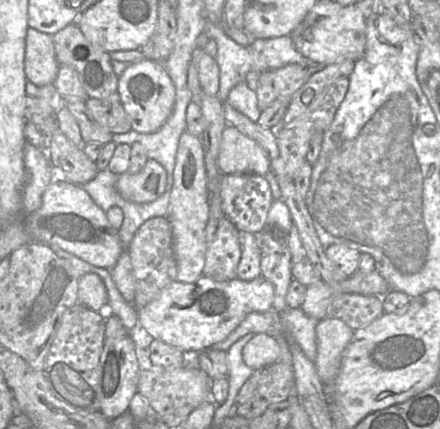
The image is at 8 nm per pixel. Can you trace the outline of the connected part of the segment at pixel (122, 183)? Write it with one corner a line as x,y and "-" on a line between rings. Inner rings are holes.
148,159
140,172
118,175
116,189
123,199
147,203
158,199
167,187
167,171
156,160

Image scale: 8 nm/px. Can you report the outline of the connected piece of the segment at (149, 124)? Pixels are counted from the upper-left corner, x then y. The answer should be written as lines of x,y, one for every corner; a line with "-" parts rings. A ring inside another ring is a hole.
149,59
128,64
119,75
116,92
120,96
132,130
140,133
157,131
171,115
176,97
175,86
163,63

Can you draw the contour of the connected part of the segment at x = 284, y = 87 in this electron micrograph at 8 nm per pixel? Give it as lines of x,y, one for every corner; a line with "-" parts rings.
287,64
270,72
276,97
289,102
292,95
306,83
314,70
299,64

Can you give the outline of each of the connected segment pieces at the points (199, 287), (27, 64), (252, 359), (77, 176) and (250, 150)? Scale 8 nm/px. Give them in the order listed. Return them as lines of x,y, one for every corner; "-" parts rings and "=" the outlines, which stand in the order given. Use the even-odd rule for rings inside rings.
204,274
195,282
174,281
138,312
138,324
152,338
197,354
225,340
251,312
273,309
275,290
264,277
251,281
239,278
218,282
=
28,28
25,38
24,71
26,79
37,86
53,84
59,63
53,35
=
255,334
243,347
244,363
253,370
261,370
277,362
281,356
281,346
271,335
=
61,132
49,138
46,151
52,165
52,182
65,182
83,186
99,172
96,163
90,160
81,146
73,144
=
228,124
222,132
217,165
222,174
250,173
265,176
270,171
270,158
256,141

